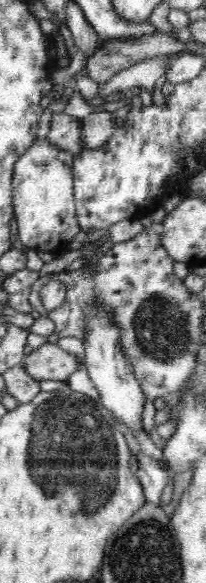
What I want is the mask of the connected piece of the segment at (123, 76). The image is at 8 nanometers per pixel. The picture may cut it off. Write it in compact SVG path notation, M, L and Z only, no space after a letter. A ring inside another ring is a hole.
M185 52L158 56L133 64L130 68L115 74L108 83L100 85L99 94L106 98L108 95L119 91L126 93L141 89L151 90L156 81L165 75L171 60L182 53Z

